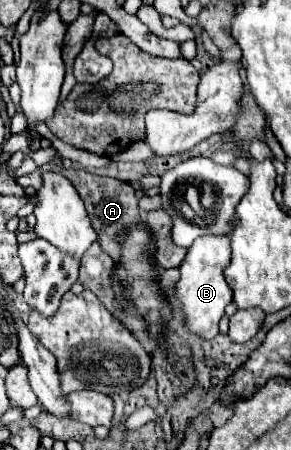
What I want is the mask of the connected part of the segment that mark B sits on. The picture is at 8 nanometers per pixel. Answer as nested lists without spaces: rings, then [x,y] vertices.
[[[225,235],[221,237],[199,237],[191,249],[187,251],[179,271],[181,277],[175,285],[177,289],[177,299],[181,303],[181,311],[185,315],[185,329],[201,339],[213,339],[219,333],[219,319],[225,315],[225,305],[233,301],[233,291],[229,289],[223,269],[229,265],[229,239]]]

